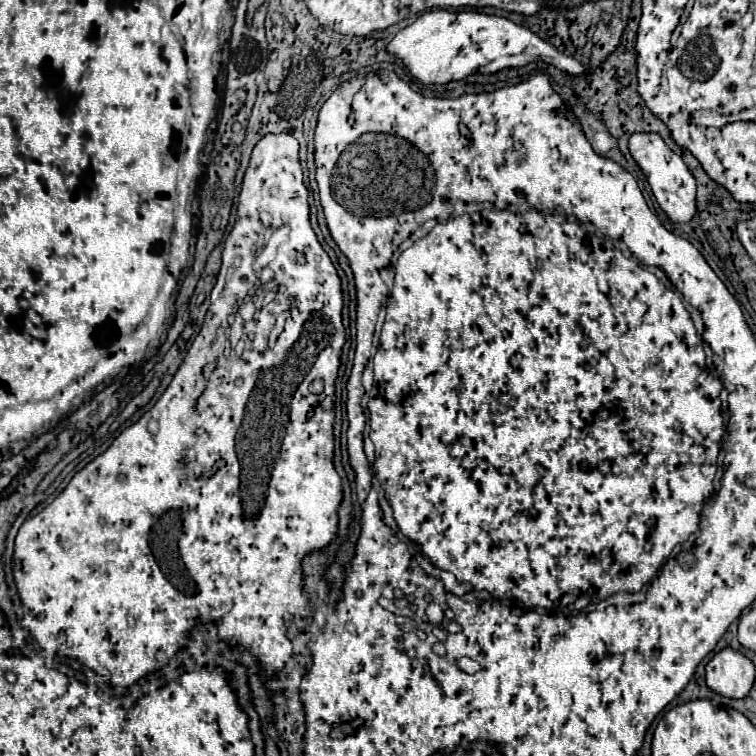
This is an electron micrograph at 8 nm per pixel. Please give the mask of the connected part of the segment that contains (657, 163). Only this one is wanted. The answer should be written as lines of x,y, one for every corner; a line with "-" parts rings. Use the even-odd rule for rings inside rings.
635,133
629,139
629,151
641,171
647,175
647,181
651,185
651,191
661,205
661,209
667,213
667,217
675,223
687,223
697,213
695,209
695,179
689,173
687,165
679,155
675,155
665,141
657,133

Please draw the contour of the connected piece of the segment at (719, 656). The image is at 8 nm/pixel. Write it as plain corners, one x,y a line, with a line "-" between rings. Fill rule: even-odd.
723,649
713,655
705,667
707,687
729,699
745,699
753,687
753,663
735,649

